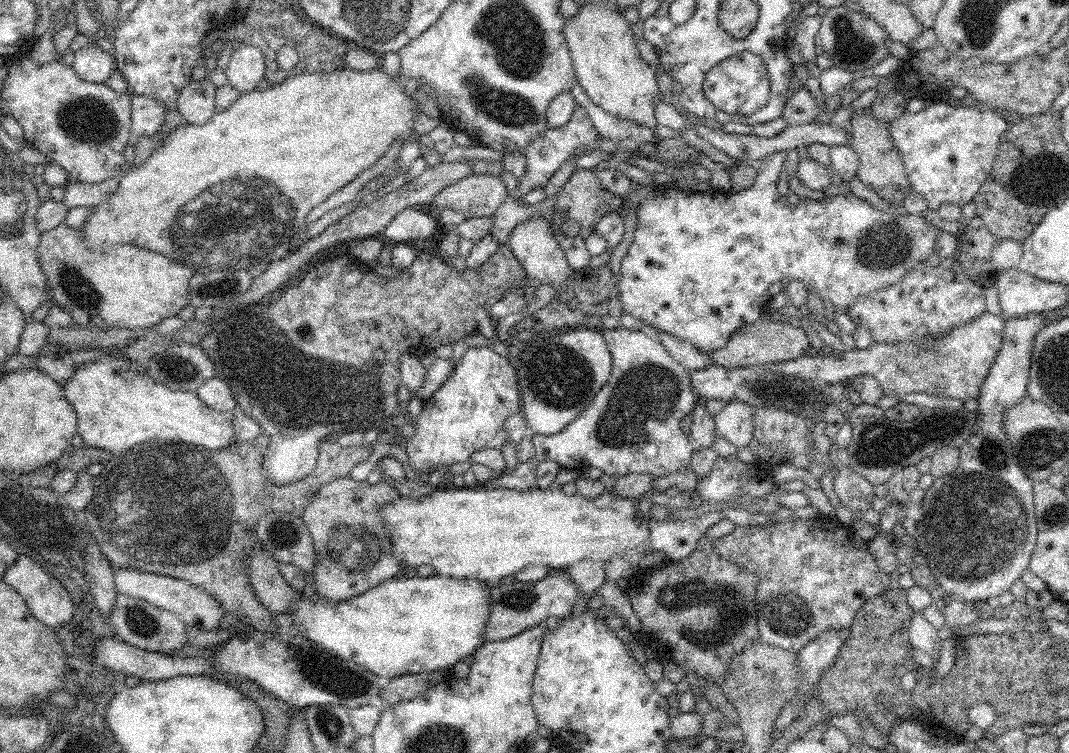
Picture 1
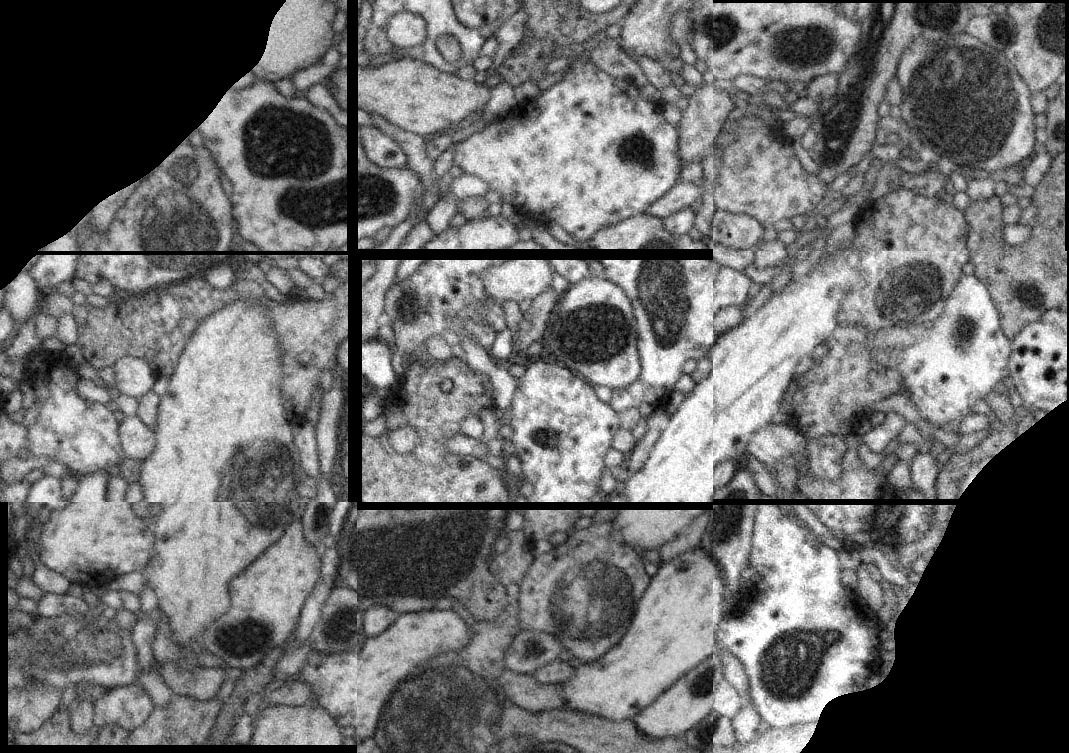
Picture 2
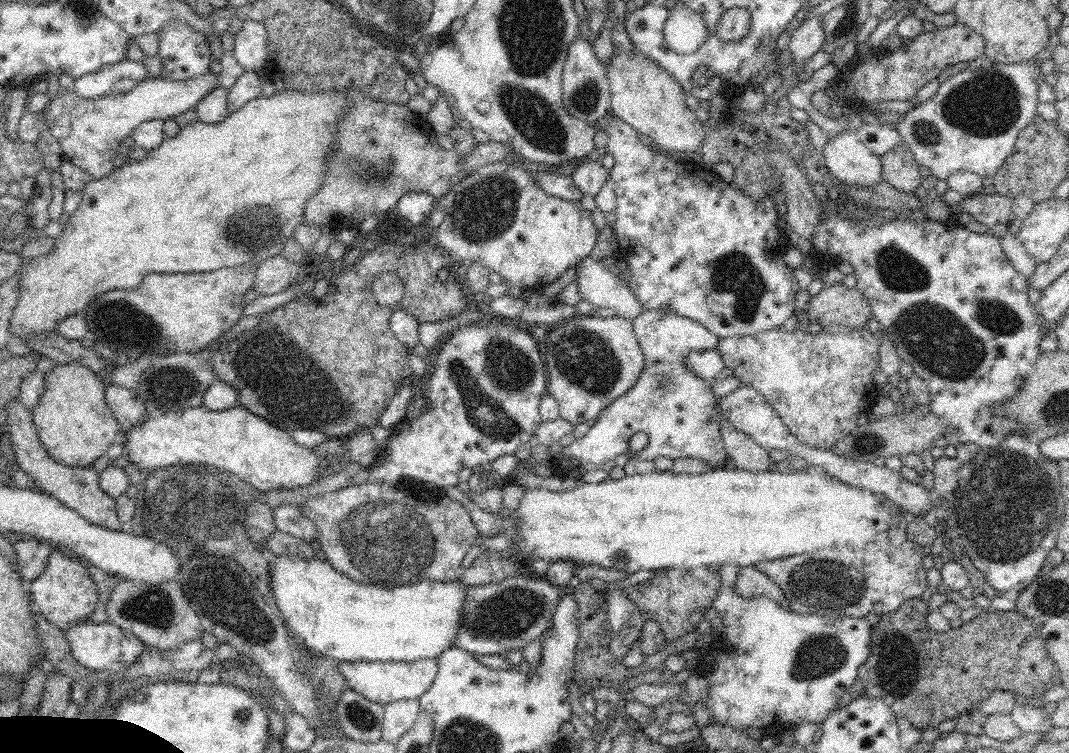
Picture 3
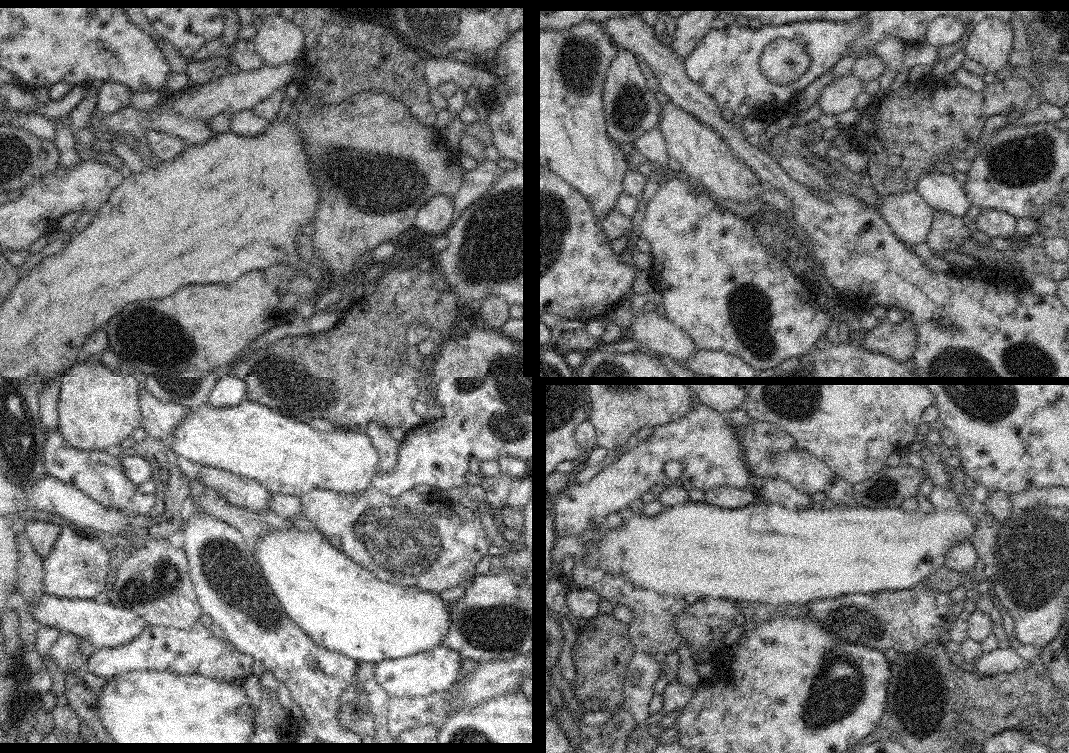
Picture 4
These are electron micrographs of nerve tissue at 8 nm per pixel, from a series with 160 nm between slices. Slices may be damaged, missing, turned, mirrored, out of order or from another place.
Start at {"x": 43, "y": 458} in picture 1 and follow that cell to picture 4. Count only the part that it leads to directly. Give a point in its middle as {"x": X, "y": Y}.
{"x": 100, "y": 407}

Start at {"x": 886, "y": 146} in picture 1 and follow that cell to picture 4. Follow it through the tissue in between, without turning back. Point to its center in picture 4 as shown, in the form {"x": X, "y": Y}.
{"x": 947, "y": 231}

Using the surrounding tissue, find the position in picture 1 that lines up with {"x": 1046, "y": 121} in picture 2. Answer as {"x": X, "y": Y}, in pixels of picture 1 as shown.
{"x": 1012, "y": 604}

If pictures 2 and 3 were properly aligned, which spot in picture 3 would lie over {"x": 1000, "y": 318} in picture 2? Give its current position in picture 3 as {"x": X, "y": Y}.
{"x": 864, "y": 675}

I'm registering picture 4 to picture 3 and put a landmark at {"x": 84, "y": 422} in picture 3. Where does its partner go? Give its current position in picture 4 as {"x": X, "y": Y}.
{"x": 106, "y": 409}

